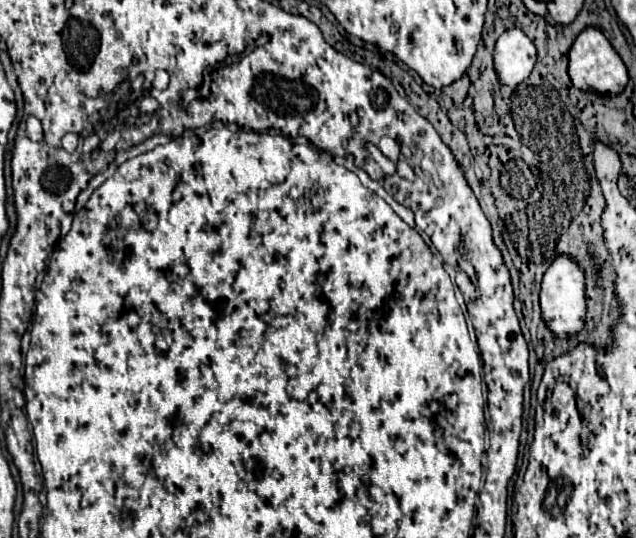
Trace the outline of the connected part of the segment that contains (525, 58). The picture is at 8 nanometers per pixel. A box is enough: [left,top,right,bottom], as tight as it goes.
[493,27,537,87]

